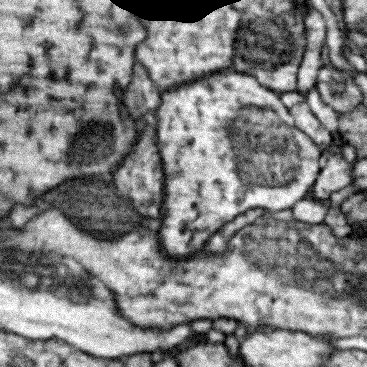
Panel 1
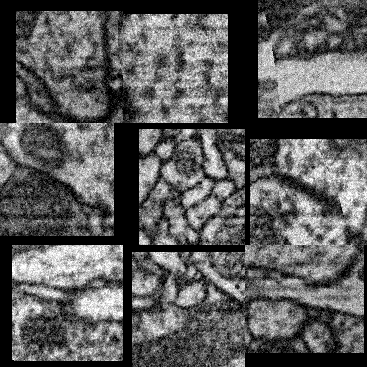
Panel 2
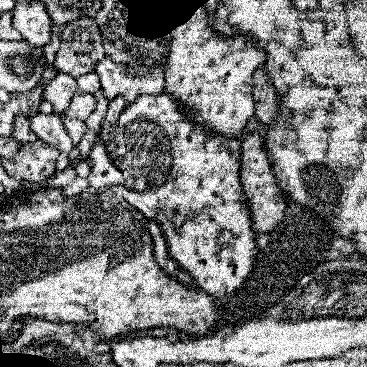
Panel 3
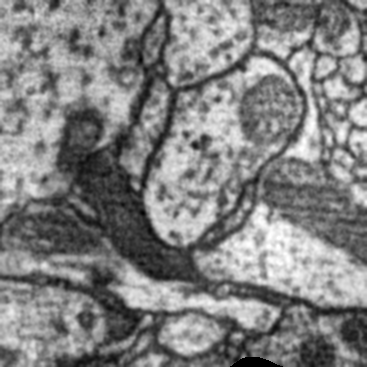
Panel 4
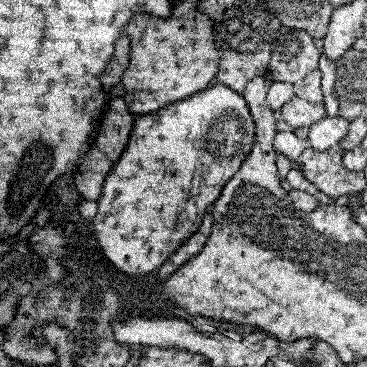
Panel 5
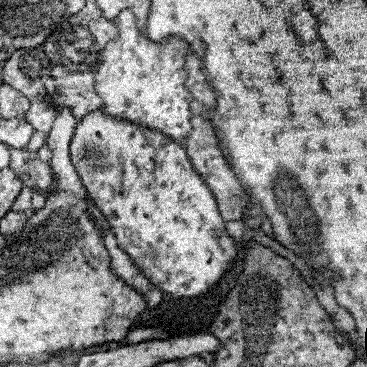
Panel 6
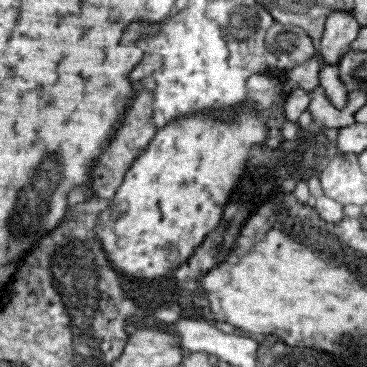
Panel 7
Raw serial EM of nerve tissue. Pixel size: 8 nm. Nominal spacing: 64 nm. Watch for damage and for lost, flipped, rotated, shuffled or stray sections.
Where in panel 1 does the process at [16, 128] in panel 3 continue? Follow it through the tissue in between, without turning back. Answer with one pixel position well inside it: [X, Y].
[366, 173]

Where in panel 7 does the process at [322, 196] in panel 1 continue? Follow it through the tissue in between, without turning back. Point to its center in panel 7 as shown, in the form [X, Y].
[352, 139]

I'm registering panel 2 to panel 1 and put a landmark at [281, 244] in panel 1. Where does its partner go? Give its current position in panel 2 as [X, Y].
[218, 330]

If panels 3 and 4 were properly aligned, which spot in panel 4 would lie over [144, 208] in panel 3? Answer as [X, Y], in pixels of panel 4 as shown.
[261, 160]

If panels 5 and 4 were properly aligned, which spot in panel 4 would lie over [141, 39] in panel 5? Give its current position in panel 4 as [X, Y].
[183, 16]

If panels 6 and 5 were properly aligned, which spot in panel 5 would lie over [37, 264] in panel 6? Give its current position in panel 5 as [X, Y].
[281, 246]

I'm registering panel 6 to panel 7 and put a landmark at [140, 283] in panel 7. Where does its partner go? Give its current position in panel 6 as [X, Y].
[197, 308]

